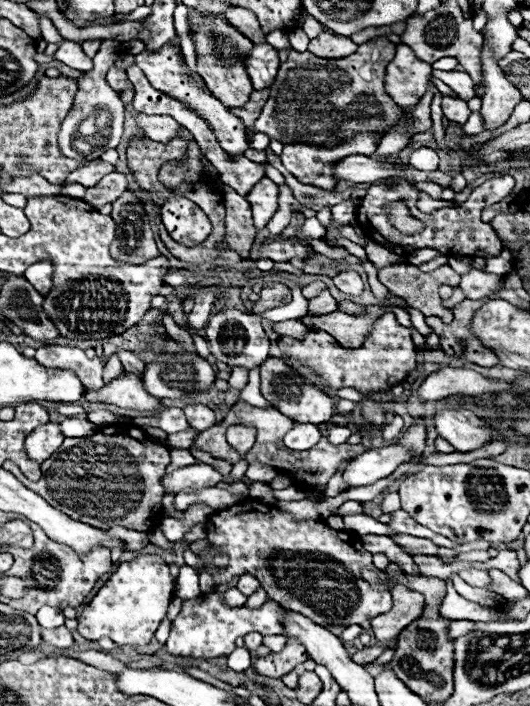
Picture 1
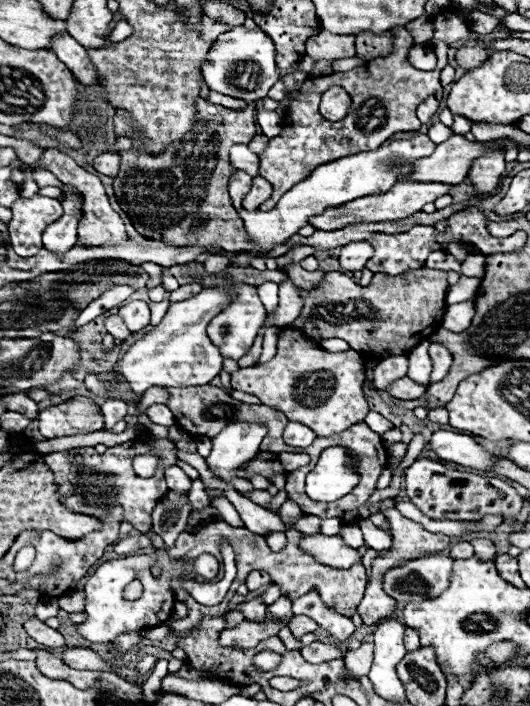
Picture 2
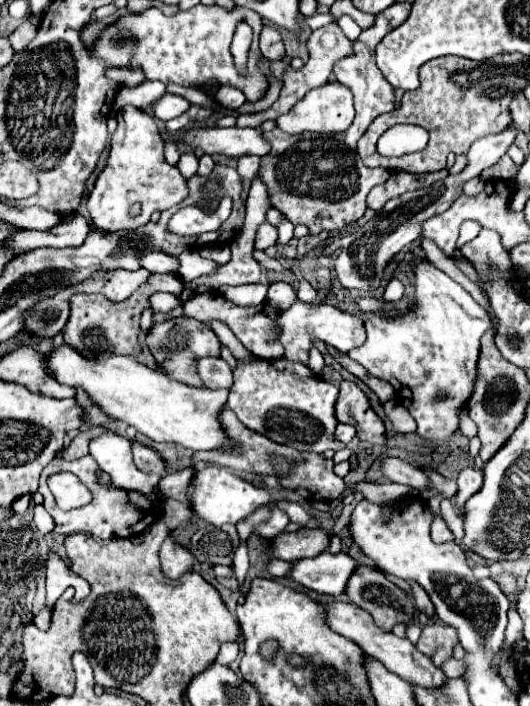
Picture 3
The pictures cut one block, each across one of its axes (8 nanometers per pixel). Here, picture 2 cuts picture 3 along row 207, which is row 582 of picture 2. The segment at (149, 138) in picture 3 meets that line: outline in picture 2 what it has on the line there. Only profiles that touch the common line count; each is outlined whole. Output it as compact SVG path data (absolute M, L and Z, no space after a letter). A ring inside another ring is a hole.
M158 550L152 554L138 554L138 556L126 556L126 558L114 558L108 560L104 564L98 566L96 574L88 578L84 594L86 594L86 606L84 606L84 614L86 620L82 624L76 626L78 634L84 636L90 642L114 642L120 634L128 634L128 632L140 632L152 626L158 626L162 622L166 622L172 614L174 608L174 590L172 590L172 582L180 580L186 574L198 574L206 580L214 580L218 576L220 564L218 560L204 552L198 558L190 560L190 562L182 562L178 558L168 556L168 550ZM150 566L160 566L162 572L158 578L152 576L152 572L148 570ZM132 580L140 580L142 582L142 596L138 600L126 600L124 598L124 588L132 582Z

